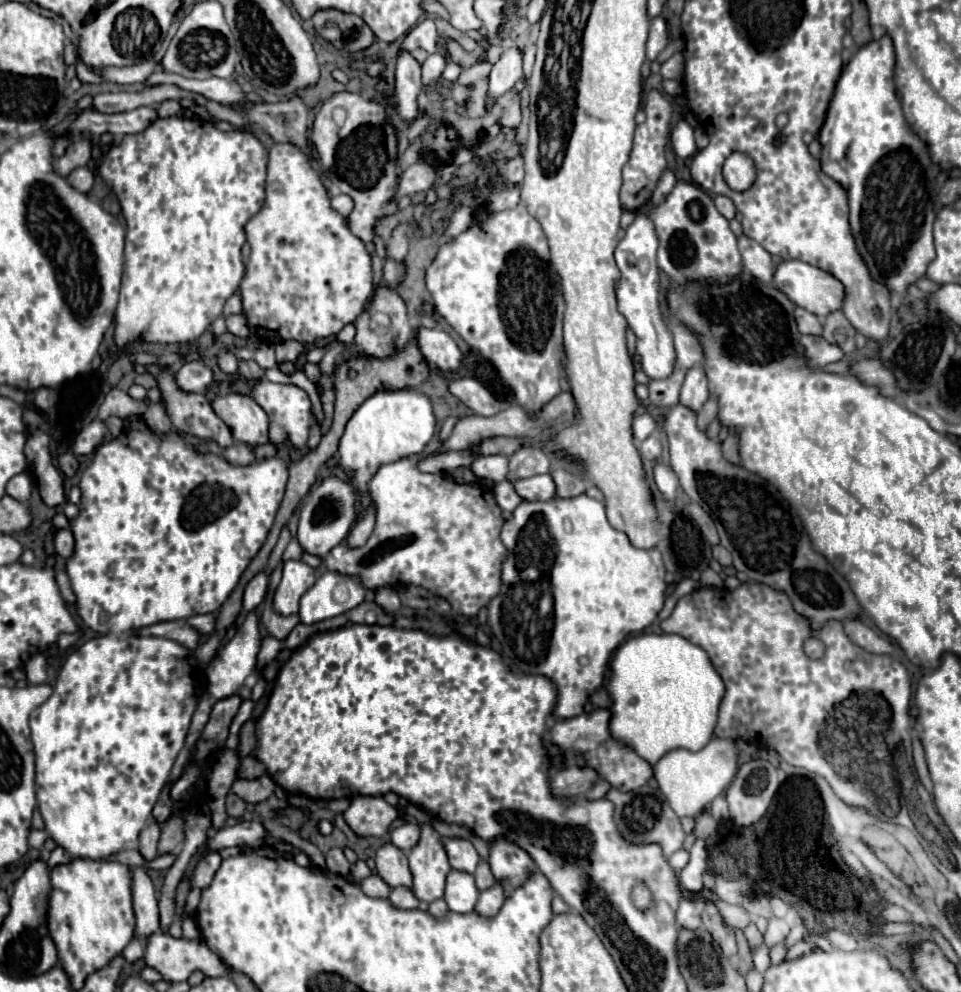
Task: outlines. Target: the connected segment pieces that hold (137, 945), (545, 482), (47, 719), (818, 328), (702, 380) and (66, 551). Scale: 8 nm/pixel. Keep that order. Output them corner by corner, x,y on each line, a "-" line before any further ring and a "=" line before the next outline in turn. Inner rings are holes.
134,938
126,948
124,948
124,952
122,952
122,956
124,956
124,962
130,966
130,964
134,964
136,960
140,960
142,956
144,956
144,950
146,950
146,946
138,940
138,938
=
538,474
526,480
514,482
516,492
524,500
552,500
556,498
556,484
550,474
=
122,634
122,636
98,636
88,640
86,644
82,644
80,648
72,650
72,654
68,654
54,692
50,696
50,700
46,704
42,704
40,708
36,708
30,716
30,724
32,724
32,742
34,742
34,754
36,754
36,800
38,800
38,810
42,814
42,820
46,824
46,830
50,832
52,840
62,846
70,856
74,858
92,858
92,860
104,860
110,858
114,854
118,854
122,850
122,846
126,842
134,842
142,828
150,822
150,814
152,808
164,788
164,784
168,782
170,770
174,766
174,760
178,756
178,752
184,748
186,742
186,734
190,728
190,720
192,714
198,706
198,698
204,694
204,672
202,666
196,664
194,654
190,650
186,650
180,644
174,644
172,640
166,638
142,638
142,636
132,636
132,634
=
796,308
794,318
796,318
798,330
802,334
814,334
814,336
822,334
822,322
820,322
820,318
816,314
812,314
812,312
804,310
804,308
=
694,366
686,372
686,380
682,384
682,392
680,392
680,404
690,408
692,412
698,412
704,402
708,400
710,392
708,392
708,380
706,380
706,372
702,372
700,366
=
58,530
56,538
54,538
54,546
58,556
62,558
70,558
74,554
74,536
70,530

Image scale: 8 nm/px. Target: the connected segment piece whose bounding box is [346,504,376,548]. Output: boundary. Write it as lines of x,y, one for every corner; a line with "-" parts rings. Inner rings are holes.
370,504
364,512
362,518
356,520
356,524
352,526
348,538
346,538
346,544
352,546
352,548
360,548
362,544
366,544
368,536
372,534
374,530
374,524
376,524
376,508

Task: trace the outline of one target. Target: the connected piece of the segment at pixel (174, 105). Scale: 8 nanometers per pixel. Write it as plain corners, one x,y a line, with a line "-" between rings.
167,100
163,102
157,110
158,117
166,118
176,115
181,109
176,100

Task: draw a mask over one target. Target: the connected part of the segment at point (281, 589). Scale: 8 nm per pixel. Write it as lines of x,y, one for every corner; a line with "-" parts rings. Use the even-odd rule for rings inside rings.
302,560
284,562
282,580
274,594
274,610
282,616
290,616
298,612
298,602
302,594
312,588
316,582
314,568
304,564

